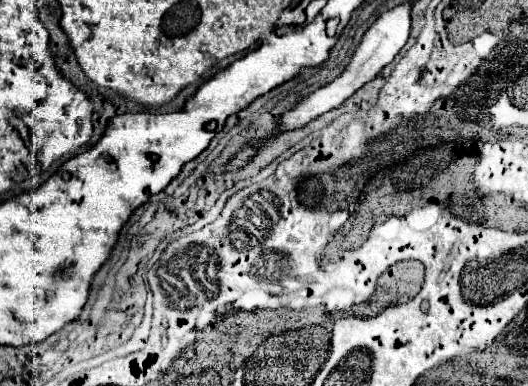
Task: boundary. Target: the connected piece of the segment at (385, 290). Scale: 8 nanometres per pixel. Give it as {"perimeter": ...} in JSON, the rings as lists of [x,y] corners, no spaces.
{"perimeter":[[[404,260],[394,264],[378,278],[374,302],[382,306],[402,304],[414,298],[424,282],[424,266],[416,260]]]}

